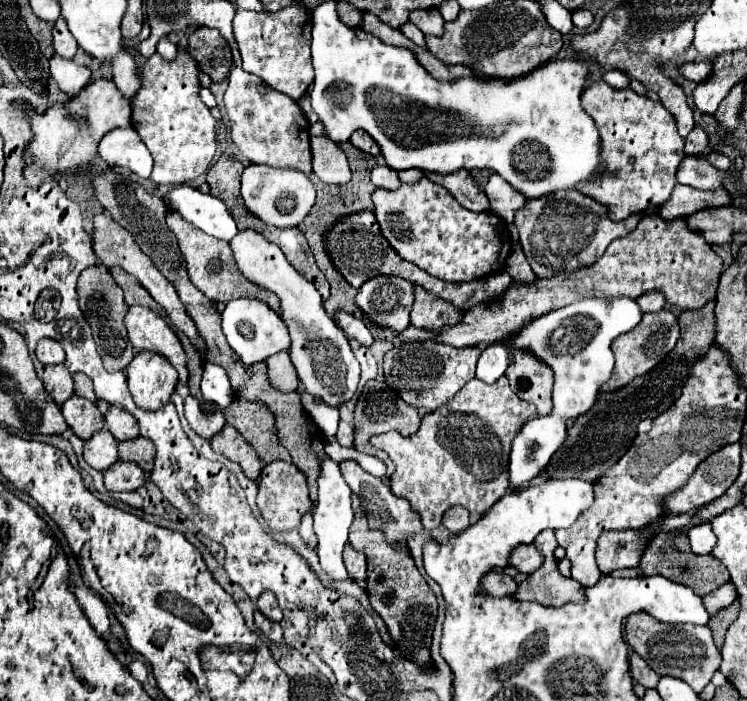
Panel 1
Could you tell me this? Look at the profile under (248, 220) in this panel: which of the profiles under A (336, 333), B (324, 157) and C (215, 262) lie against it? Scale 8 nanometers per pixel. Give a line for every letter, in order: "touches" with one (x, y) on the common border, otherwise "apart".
A: touches (253, 230)
B: apart
C: apart

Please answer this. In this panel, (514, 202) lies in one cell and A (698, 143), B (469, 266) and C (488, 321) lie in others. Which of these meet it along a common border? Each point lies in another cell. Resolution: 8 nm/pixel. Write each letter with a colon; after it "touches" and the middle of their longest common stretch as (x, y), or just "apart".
A: apart
B: touches (499, 218)
C: apart

